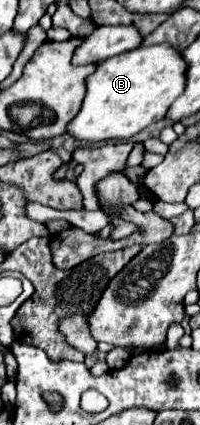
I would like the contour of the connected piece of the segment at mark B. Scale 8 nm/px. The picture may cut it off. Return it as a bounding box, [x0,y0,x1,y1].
[67,43,183,143]

